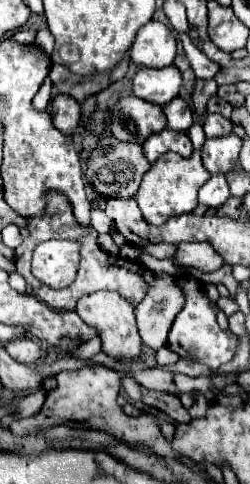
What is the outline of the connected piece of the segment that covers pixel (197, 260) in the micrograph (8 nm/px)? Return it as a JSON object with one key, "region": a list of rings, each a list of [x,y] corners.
{"region":[[[179,243],[171,261],[175,265],[195,267],[203,273],[217,271],[223,265],[223,259],[215,253],[215,249],[209,243]]]}

